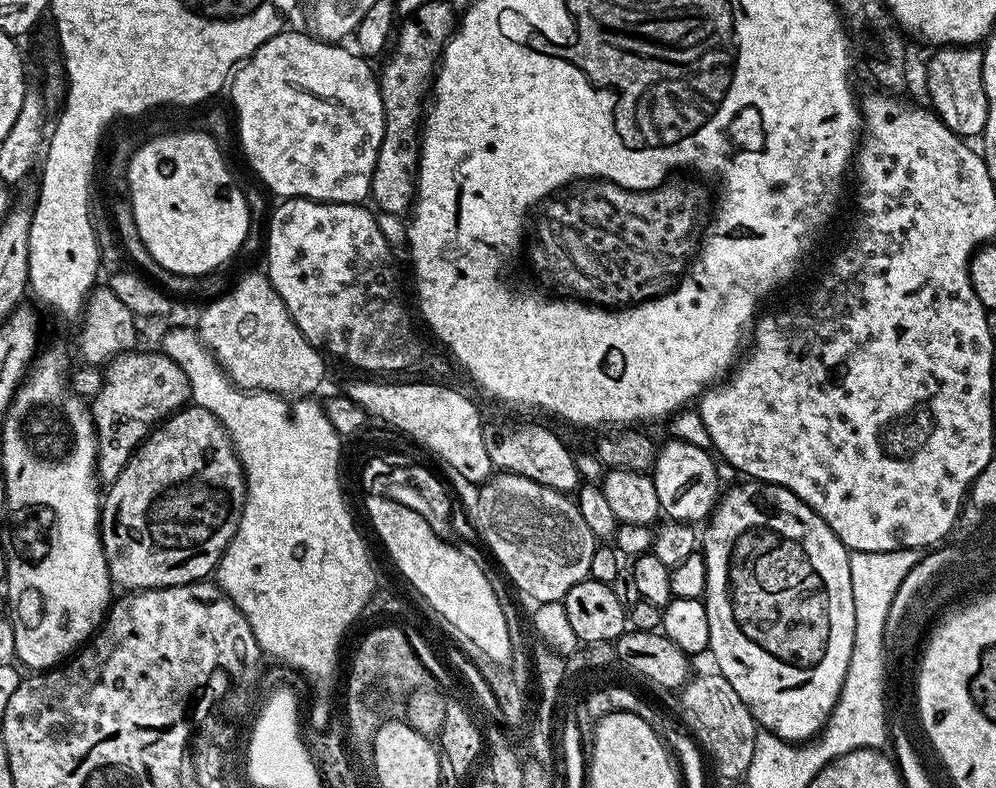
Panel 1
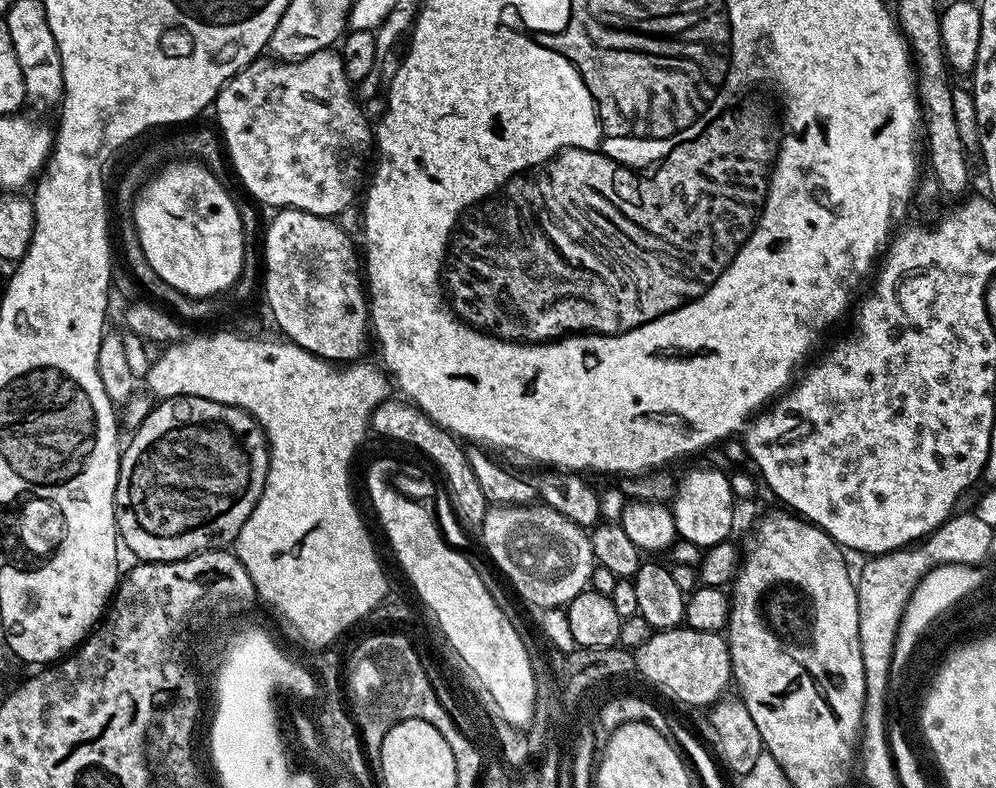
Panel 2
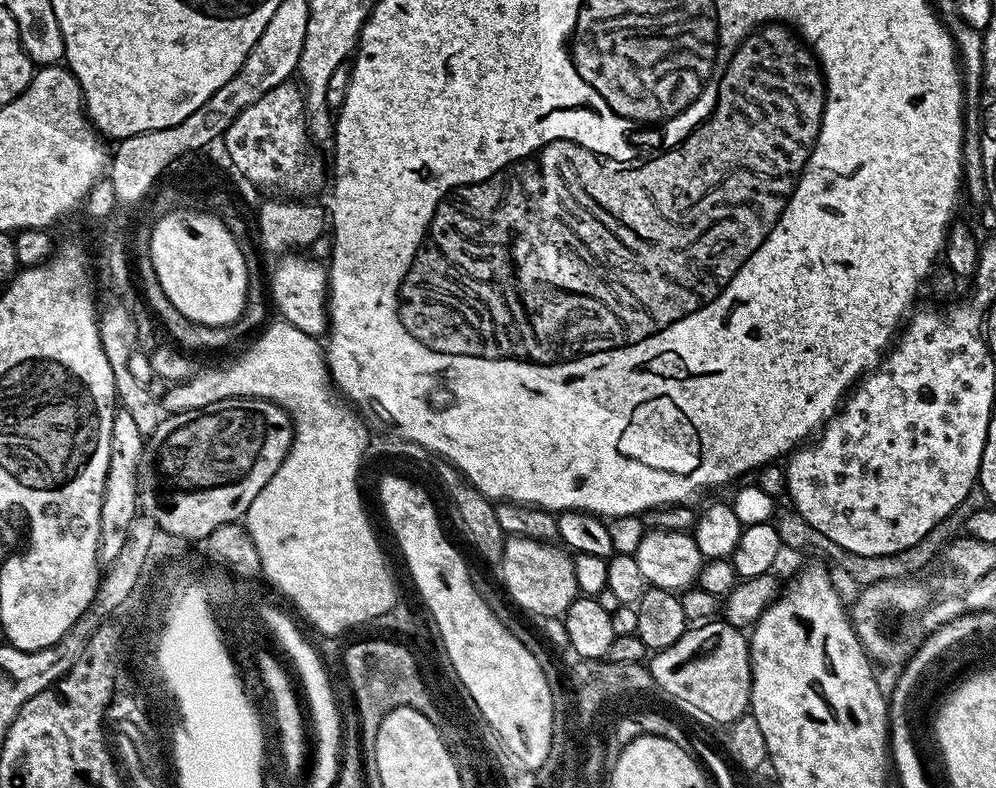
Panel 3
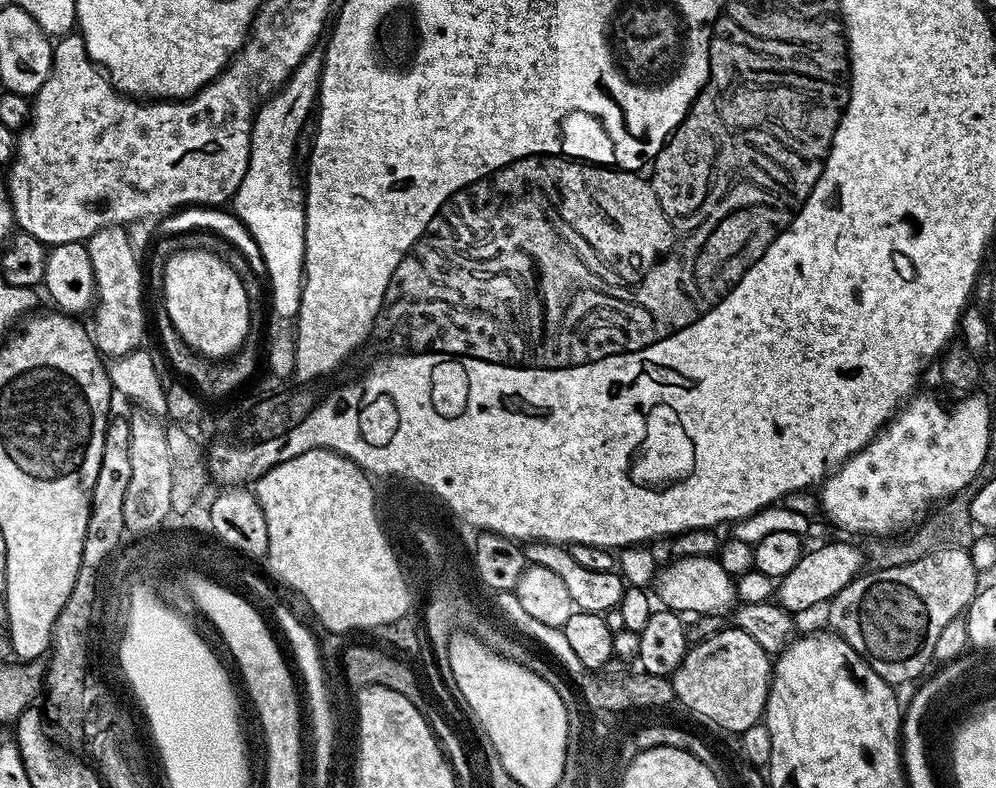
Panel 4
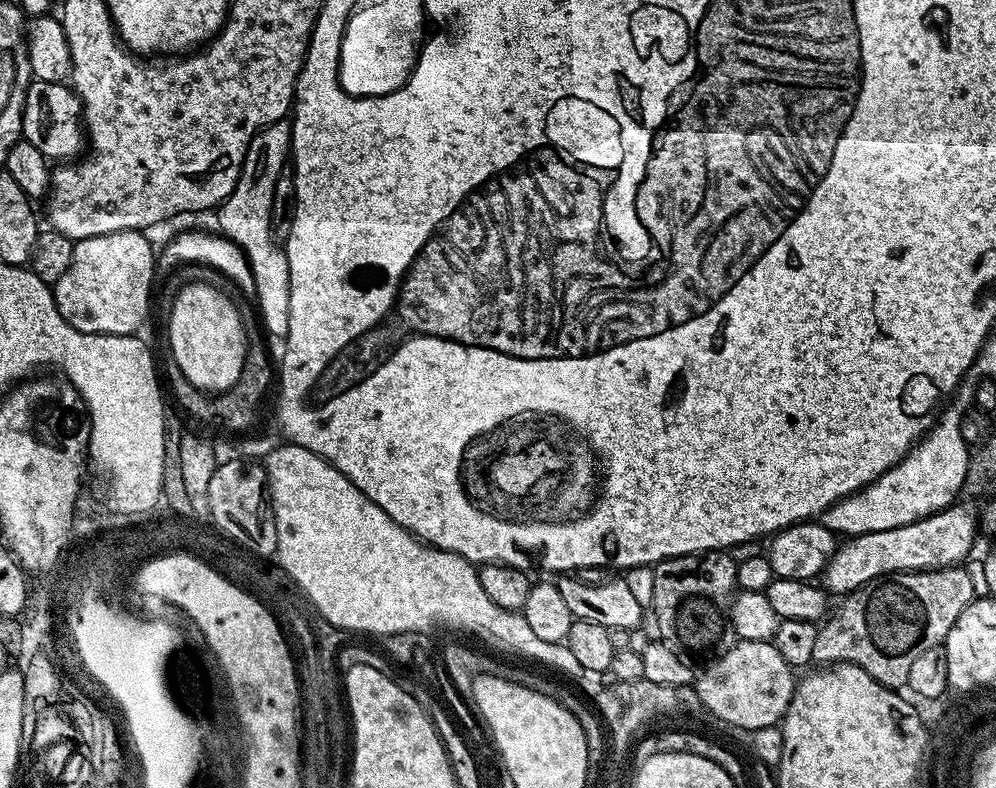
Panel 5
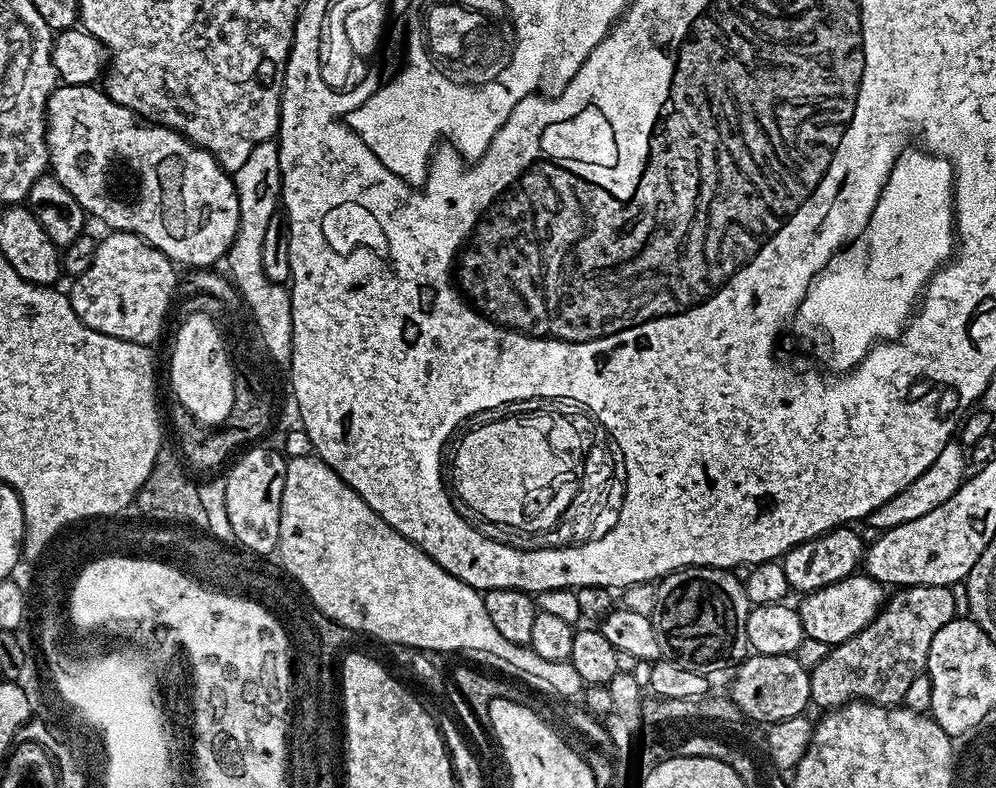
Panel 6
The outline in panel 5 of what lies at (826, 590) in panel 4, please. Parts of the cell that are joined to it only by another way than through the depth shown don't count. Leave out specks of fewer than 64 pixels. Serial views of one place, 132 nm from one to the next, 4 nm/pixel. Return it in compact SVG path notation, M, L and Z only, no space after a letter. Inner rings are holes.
M956 502L932 516L897 529L845 539L823 570L823 587L833 597L843 598L879 576L895 572L928 572L931 568L950 568L967 561L968 551L978 537L978 516L961 504Z

